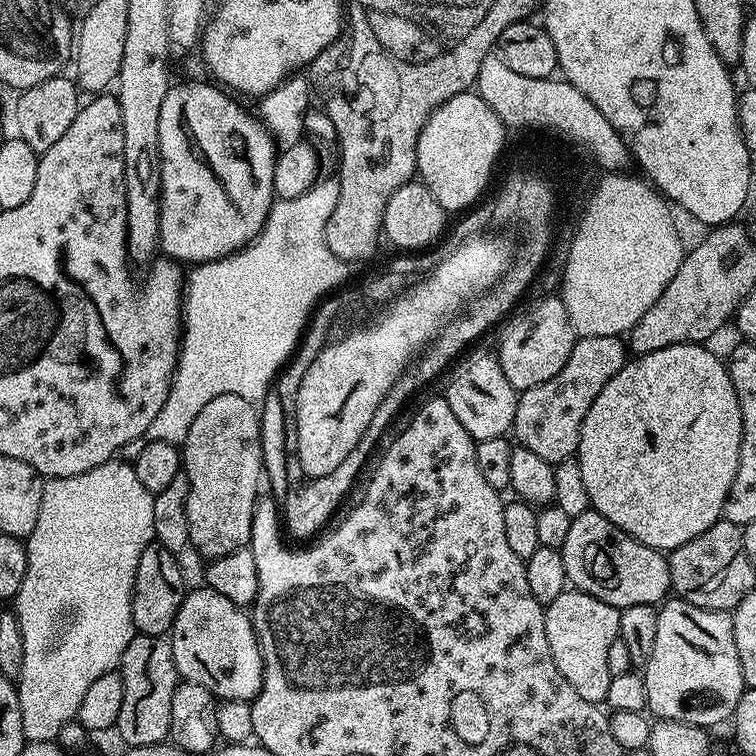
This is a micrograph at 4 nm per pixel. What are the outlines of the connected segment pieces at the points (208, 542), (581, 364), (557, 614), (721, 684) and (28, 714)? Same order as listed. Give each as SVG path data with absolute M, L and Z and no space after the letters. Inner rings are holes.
M222 394L218 398L210 398L202 410L194 418L190 430L186 434L182 445L182 471L188 475L188 497L186 498L186 522L190 526L188 535L189 545L204 555L204 558L225 556L234 550L245 547L252 538L252 519L254 518L254 506L262 492L262 461L260 459L260 413L257 405L246 398L238 398L238 394Z
M579 337L570 350L570 358L566 358L566 366L562 366L554 378L542 382L542 386L526 388L519 393L512 423L518 444L553 466L573 459L580 447L582 422L586 414L590 414L594 398L602 394L602 386L606 386L629 359L629 349L621 337Z
M566 590L554 598L544 610L546 618L546 642L550 642L550 654L554 658L554 666L574 686L574 691L586 698L586 702L594 702L603 705L606 701L606 690L610 690L612 675L610 665L606 663L609 659L610 646L618 639L620 634L620 609L594 598L590 594L579 590Z
M668 598L658 608L658 635L654 637L654 654L643 668L647 711L662 720L677 720L687 724L720 724L736 711L745 690L742 666L738 662L738 646L734 646L734 626L727 612L712 612L679 598Z
M113 458L102 466L94 466L94 470L86 470L86 474L74 474L70 478L51 478L44 480L42 490L42 510L38 510L38 523L26 538L28 561L26 562L26 578L22 578L22 586L14 598L14 611L22 626L22 647L26 650L26 659L22 662L22 674L18 677L18 702L22 710L22 730L28 742L55 741L60 731L68 723L76 720L78 706L82 706L82 698L86 690L102 674L117 671L120 659L130 646L132 637L137 635L132 621L132 591L134 578L138 574L138 558L142 558L142 550L154 540L154 494L138 482L138 474L131 463L123 464L120 458Z

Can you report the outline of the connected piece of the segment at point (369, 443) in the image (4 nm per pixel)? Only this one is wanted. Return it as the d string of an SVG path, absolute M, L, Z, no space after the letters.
M362 434L362 438L364 452L350 450L352 456L346 454L346 459L335 470L330 470L330 474L301 478L302 473L299 467L289 467L288 479L291 483L288 485L286 498L282 502L282 524L287 535L289 537L292 535L296 542L311 541L313 538L319 537L329 527L328 519L335 514L336 507L347 498L348 491L355 486L356 479L359 478L360 471L364 468L364 463L368 463L373 453L377 451L376 436Z

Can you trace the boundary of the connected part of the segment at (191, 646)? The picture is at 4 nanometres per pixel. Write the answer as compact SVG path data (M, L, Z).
M207 586L199 587L193 592L191 589L185 595L182 606L178 606L178 614L172 623L170 643L177 677L181 681L189 680L198 686L206 686L206 690L213 692L221 701L244 700L244 702L250 702L260 692L264 667L249 613L241 605L230 602L230 598L218 594L218 590Z

